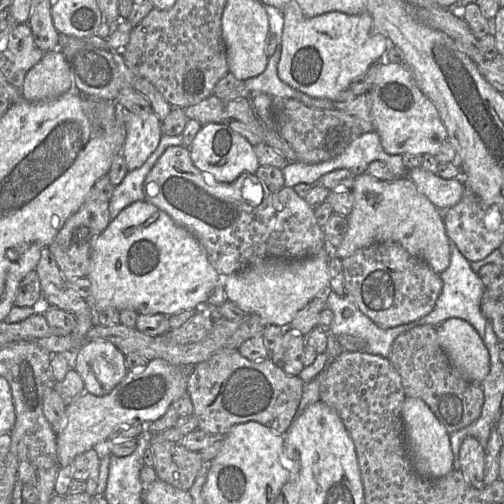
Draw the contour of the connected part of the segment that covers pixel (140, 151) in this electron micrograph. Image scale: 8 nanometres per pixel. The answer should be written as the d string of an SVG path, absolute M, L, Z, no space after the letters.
M125 112L126 138L122 150L129 171L140 168L157 149L162 137L161 120L154 113L141 117Z

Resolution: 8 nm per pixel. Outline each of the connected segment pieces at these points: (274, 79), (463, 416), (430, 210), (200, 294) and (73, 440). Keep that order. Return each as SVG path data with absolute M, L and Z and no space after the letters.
M281 43L277 44L276 51L268 58L266 69L260 75L244 81L251 93L262 92L271 97L296 99L308 107L317 109L336 109L332 100L312 98L290 87L278 76L277 68L281 57Z
M420 325L400 334L391 346L388 359L401 377L405 395L422 399L449 434L471 425L480 417L483 390L480 384L462 378L453 369L439 344L436 326Z
M364 173L356 176L351 191L354 204L348 216L348 231L341 244L332 249L332 254L343 259L373 243L392 242L426 262L438 274L448 268L451 252L444 220L439 209L419 192L410 178L382 181Z
M137 201L124 208L110 222L92 245L90 271L87 275L91 282L91 293L85 298L89 311L76 315L76 327L71 334L86 336L87 332L98 325L98 312L115 308L118 311L133 310L138 314L165 314L172 316L196 309L207 300L220 282L220 275L211 265L207 254L198 239L187 229L178 225L164 211L147 201Z
M162 359L150 360L141 368L128 370L122 381L107 395L84 392L66 407L67 426L56 436L60 467L71 466L79 454L105 445L110 433L120 426L148 425L158 420L186 392L187 373Z

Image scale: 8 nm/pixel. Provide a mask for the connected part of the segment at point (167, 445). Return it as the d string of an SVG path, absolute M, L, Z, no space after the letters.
M160 434L151 438L154 469L159 480L175 488L188 491L203 465L199 452L187 450L180 442L165 440Z

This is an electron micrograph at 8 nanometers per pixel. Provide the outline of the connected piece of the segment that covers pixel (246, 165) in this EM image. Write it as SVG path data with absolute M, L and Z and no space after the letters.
M225 124L203 125L189 147L193 164L218 183L232 183L242 173L256 173L260 164L252 144Z

